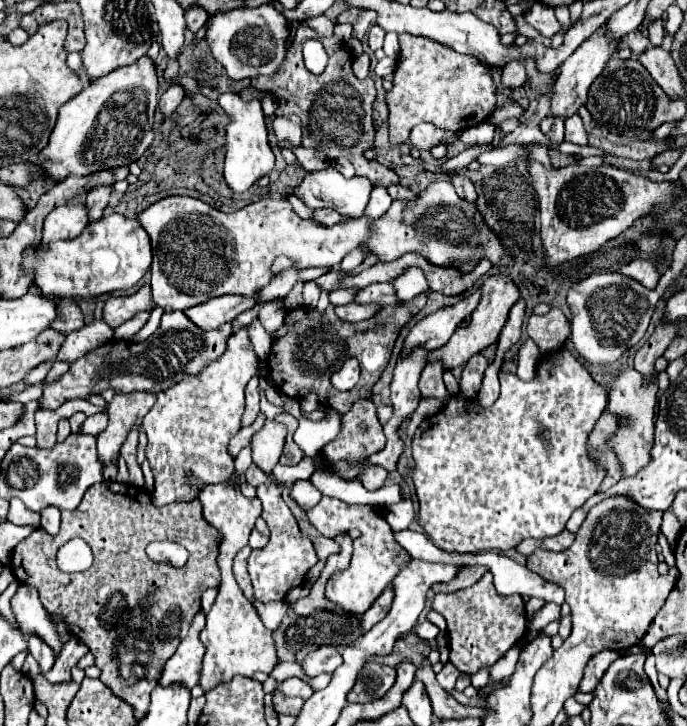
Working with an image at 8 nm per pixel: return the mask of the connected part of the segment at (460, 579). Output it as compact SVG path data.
M460 566L458 574L454 580L450 580L448 584L442 582L442 584L434 584L432 590L438 594L438 592L456 592L456 590L462 590L462 588L468 588L472 584L476 584L482 574L486 572L484 566Z

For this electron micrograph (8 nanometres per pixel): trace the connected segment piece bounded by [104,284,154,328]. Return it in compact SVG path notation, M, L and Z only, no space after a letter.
M144 284L138 292L130 296L110 296L104 306L104 320L116 328L140 312L150 312L154 308L150 284Z

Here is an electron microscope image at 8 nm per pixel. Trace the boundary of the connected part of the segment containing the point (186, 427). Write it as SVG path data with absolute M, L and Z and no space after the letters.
M240 328L240 332L232 334L226 346L226 352L222 358L212 362L204 368L200 376L186 376L176 386L162 390L158 394L158 400L154 408L146 414L142 422L142 430L148 434L148 448L146 458L150 460L150 466L154 470L154 492L152 502L156 506L164 506L170 502L184 502L194 500L202 486L206 484L220 484L232 478L234 474L234 456L228 452L230 438L240 430L242 426L242 410L246 406L244 388L248 380L258 370L258 354L254 352L254 346L248 336L248 328Z

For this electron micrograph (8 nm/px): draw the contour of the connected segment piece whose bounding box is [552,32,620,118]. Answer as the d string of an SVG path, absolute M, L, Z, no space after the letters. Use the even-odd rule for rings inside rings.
M592 34L586 42L582 42L582 46L578 46L578 50L566 58L564 66L560 66L560 76L556 80L554 86L554 98L552 98L552 114L554 116L570 116L576 114L578 108L586 102L588 96L588 88L594 82L594 78L598 78L598 74L606 68L606 62L620 50L618 46L610 46L610 42L606 42L606 38L602 38L602 34Z

